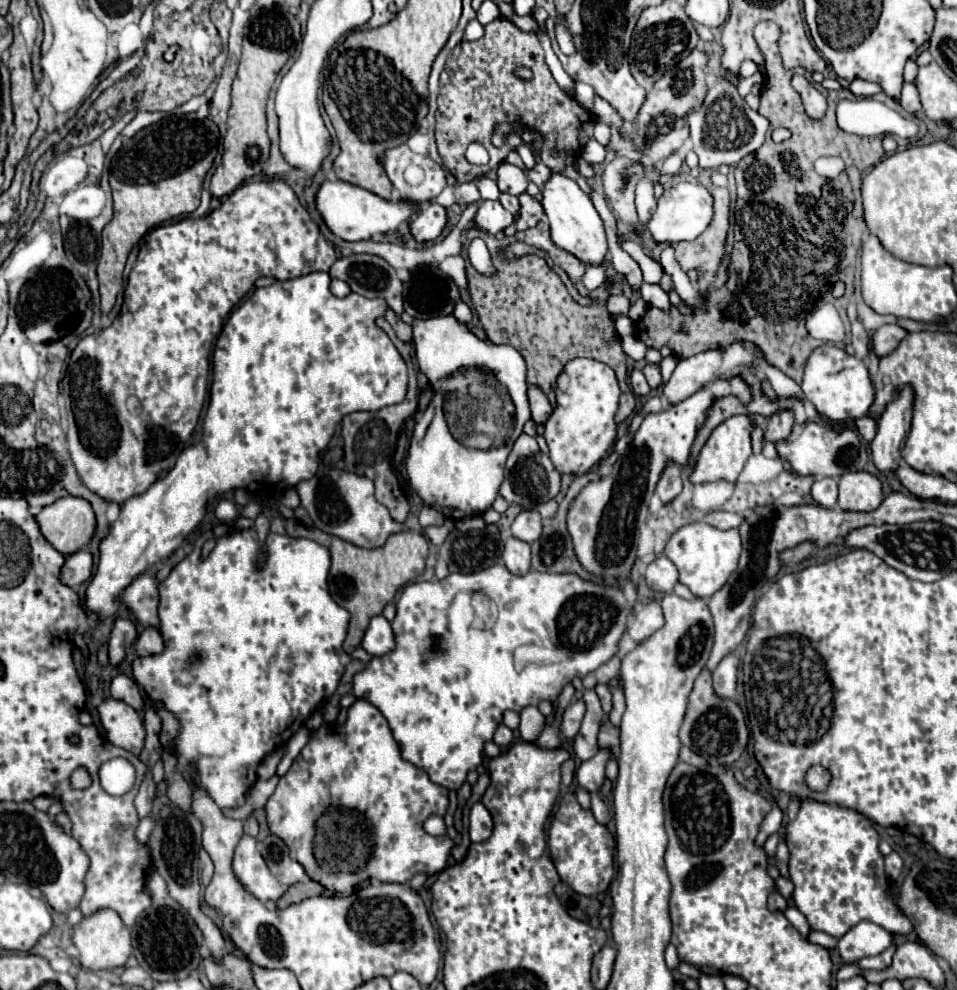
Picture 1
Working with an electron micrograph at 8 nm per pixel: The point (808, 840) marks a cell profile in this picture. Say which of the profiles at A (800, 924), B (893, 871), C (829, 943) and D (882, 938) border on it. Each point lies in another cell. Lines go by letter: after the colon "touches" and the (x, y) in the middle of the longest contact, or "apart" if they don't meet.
A: touches (804, 916)
B: touches (884, 870)
C: touches (825, 933)
D: touches (869, 921)

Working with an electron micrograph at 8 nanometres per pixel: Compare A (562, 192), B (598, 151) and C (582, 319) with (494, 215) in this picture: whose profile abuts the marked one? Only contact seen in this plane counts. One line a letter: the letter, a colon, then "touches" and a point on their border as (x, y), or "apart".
A: apart
B: apart
C: touches (480, 228)

